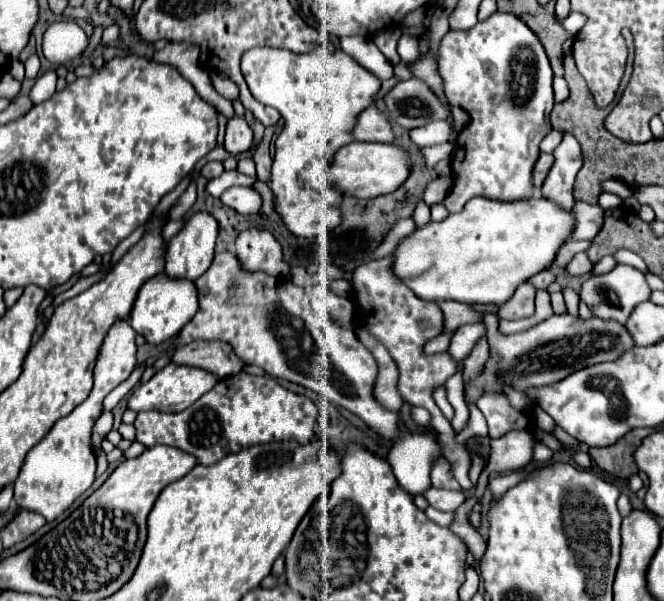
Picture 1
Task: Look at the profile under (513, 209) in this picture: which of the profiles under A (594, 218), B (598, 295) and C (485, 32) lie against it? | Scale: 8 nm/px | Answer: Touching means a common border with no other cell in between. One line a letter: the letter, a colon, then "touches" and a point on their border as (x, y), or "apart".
A: touches (573, 223)
B: apart
C: touches (490, 198)

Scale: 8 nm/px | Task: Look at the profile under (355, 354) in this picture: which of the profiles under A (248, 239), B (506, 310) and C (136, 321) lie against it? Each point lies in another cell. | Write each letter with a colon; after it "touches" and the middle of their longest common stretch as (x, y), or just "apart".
A: touches (254, 272)
B: apart
C: touches (195, 311)

